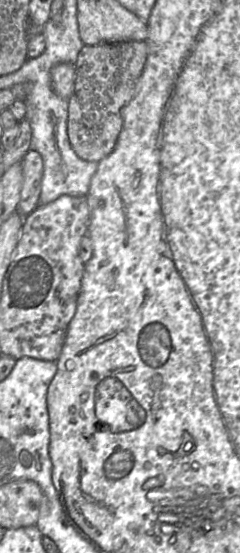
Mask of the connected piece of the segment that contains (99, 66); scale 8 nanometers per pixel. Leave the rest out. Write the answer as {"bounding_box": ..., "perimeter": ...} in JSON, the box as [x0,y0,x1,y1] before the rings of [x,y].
{"bounding_box":[67,41,148,162],"perimeter":[[[146,41],[84,45],[76,66],[75,90],[69,99],[67,132],[79,158],[100,162],[115,148],[123,128],[123,111],[136,93],[148,56]]]}

